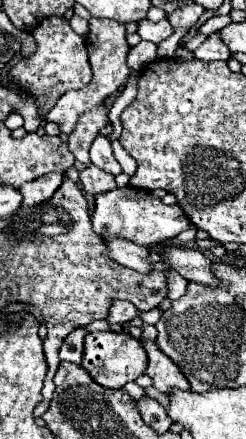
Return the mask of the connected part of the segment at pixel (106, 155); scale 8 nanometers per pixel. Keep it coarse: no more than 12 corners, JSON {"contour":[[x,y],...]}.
{"contour":[[106,136],[94,140],[90,160],[112,176],[122,172]]}

